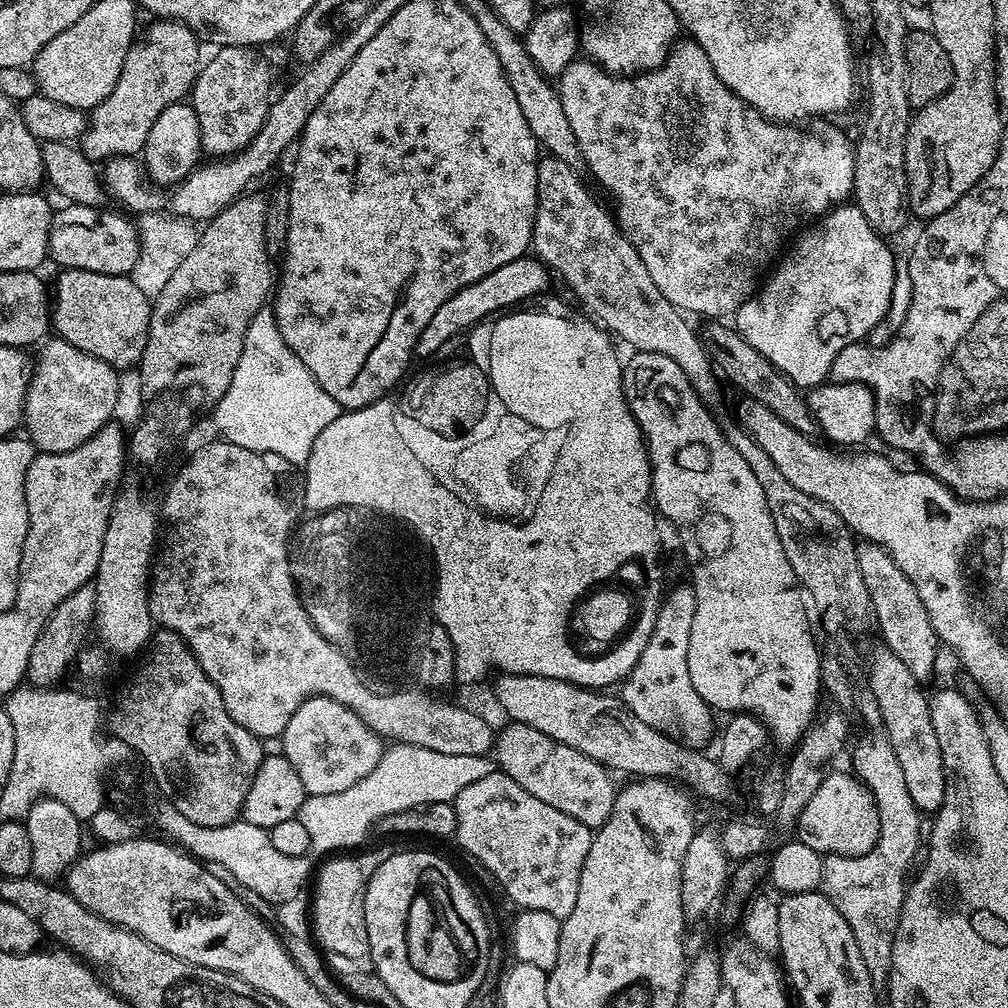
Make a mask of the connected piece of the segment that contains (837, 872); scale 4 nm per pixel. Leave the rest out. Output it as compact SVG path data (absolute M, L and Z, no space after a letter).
M876 730L861 738L860 745L852 752L852 768L856 779L868 787L878 806L880 837L874 850L861 856L825 855L822 891L838 906L842 918L850 922L854 942L862 950L862 962L866 962L873 984L880 986L887 981L888 967L892 964L894 938L909 879L908 867L913 866L916 851L922 845L919 838L922 814L910 798L902 766L898 766L898 758L894 758L894 750L883 731Z

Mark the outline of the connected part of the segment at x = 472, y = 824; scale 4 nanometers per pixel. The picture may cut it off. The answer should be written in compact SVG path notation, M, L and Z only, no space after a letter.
M499 770L466 786L454 803L458 814L455 843L460 843L504 887L505 894L517 904L517 909L542 910L561 918L574 910L582 862L586 862L586 854L590 854L593 829L578 822L578 818L570 818L570 814L562 814L562 810L554 810L554 806L546 806L546 802L534 798L530 790L522 790L514 778Z

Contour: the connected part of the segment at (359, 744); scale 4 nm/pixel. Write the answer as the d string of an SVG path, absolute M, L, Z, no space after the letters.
M311 696L304 700L302 706L290 714L290 722L286 722L286 730L280 737L284 757L290 766L294 766L309 796L338 794L338 790L346 790L354 786L354 782L362 782L362 778L378 766L386 747L380 735L373 728L368 728L354 710L330 696Z

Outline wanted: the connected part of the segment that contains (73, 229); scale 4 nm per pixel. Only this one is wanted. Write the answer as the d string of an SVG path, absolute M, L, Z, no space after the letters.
M65 203L64 209L57 211L52 218L50 226L50 242L48 243L49 257L60 263L61 269L77 268L78 270L90 270L98 274L114 274L115 276L127 276L138 260L140 250L140 238L137 225L123 211L107 212L107 207L91 208L85 204Z

